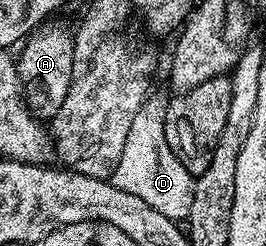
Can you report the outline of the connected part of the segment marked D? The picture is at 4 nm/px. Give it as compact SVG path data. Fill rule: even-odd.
M155 99L145 100L146 110L141 108L134 114L134 122L130 126L130 134L126 138L126 146L122 150L122 158L118 162L110 182L121 188L126 194L134 194L134 198L142 198L146 206L154 206L158 214L166 214L166 218L177 222L187 221L190 206L194 202L192 186L194 178L178 162L178 158L170 150L170 142L166 142L164 129L165 105L156 104Z

